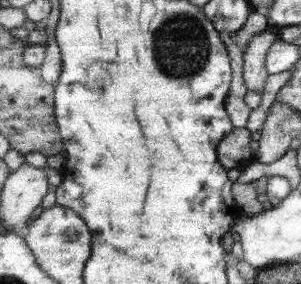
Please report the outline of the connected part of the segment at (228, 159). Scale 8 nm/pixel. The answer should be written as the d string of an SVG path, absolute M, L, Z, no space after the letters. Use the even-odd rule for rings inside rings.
M238 128L231 131L216 147L217 158L226 169L243 170L254 161L254 153L250 148L251 131Z

